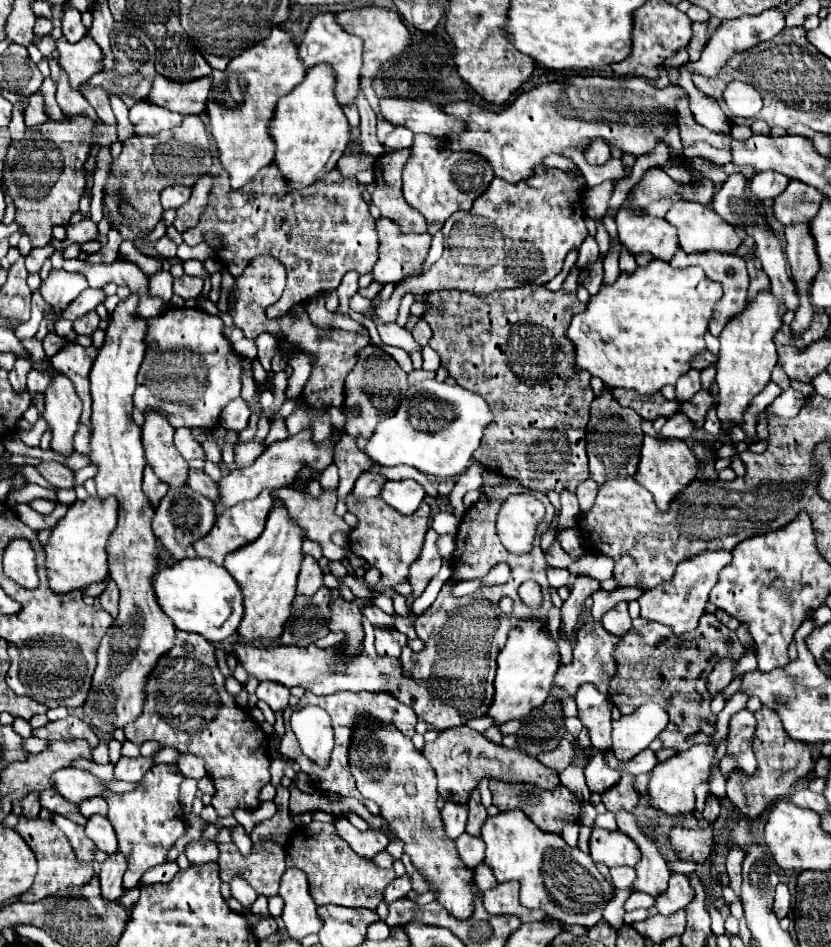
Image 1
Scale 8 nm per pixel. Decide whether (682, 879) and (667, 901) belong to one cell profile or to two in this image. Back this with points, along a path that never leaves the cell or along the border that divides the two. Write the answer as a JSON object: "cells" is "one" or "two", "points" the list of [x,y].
{"cells":"one","points":[[683,893]]}

